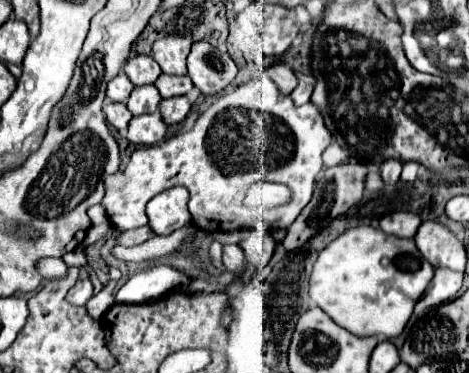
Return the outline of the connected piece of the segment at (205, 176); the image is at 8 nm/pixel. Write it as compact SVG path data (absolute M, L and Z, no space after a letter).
M251 80L217 98L197 118L191 130L157 146L135 150L125 168L125 186L121 190L107 190L101 204L117 232L141 228L147 224L145 204L161 190L179 184L191 194L191 222L199 230L219 232L231 224L233 228L243 228L243 186L257 180L271 180L293 190L293 200L285 206L285 212L273 216L275 228L285 228L311 200L315 176L323 168L321 154L329 144L331 134L321 122L319 110L311 102L295 108L293 100L283 96L271 80Z

